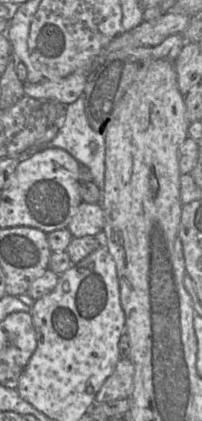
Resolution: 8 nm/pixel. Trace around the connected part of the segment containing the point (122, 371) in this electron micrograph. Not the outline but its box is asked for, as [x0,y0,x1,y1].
[95,359,134,403]

